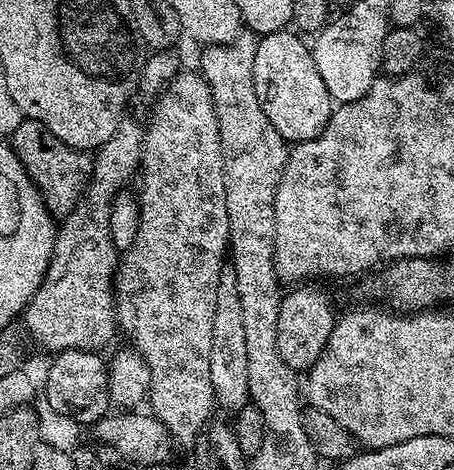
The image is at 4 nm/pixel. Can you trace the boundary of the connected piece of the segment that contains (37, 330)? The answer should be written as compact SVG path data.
M124 119L112 131L112 139L108 139L93 154L94 173L90 176L90 184L86 187L81 201L75 205L74 210L67 217L61 218L56 229L54 239L54 254L46 268L44 279L26 305L25 332L29 340L43 345L50 355L63 353L69 349L89 349L102 351L102 348L113 339L118 329L118 315L114 312L114 283L118 271L120 252L113 245L111 223L109 222L110 208L114 198L121 194L130 180L135 180L142 163L142 144L146 139L146 130L138 121Z

